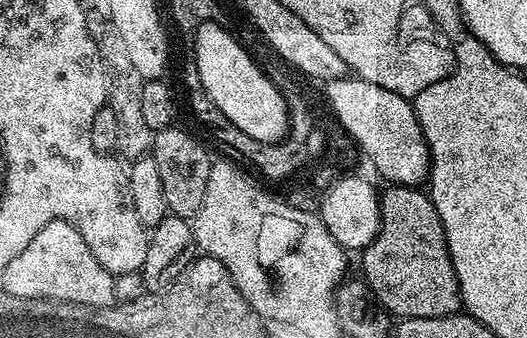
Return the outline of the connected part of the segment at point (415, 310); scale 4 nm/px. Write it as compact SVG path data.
M410 186L387 187L380 199L380 230L369 246L364 247L364 278L371 297L375 299L388 314L397 319L406 318L441 318L455 314L461 309L460 285L454 272L452 257L448 251L448 241L444 235L444 225L438 216L436 206L423 189Z

